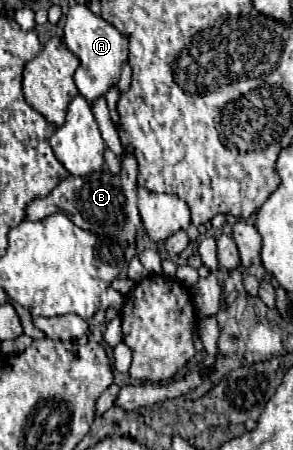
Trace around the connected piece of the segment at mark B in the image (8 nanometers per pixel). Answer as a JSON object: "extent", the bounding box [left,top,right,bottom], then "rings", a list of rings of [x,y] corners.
{"extent":[27,156,141,248],"rings":[[[133,156],[123,158],[119,174],[91,172],[83,178],[69,176],[49,196],[45,196],[41,200],[33,200],[33,204],[29,204],[27,220],[43,220],[55,212],[65,212],[71,216],[71,220],[79,228],[89,230],[97,236],[109,234],[109,228],[111,228],[111,240],[117,240],[123,248],[133,246],[137,242],[137,236],[141,230],[141,216],[137,210],[137,180],[135,178],[137,178],[137,162],[133,160]]]}

